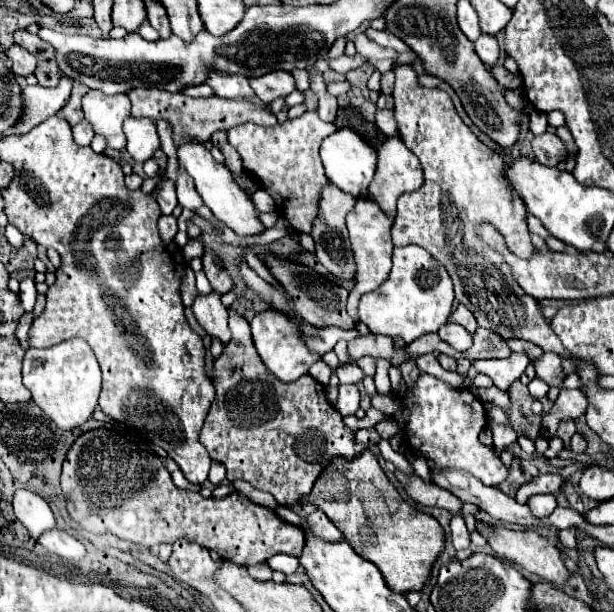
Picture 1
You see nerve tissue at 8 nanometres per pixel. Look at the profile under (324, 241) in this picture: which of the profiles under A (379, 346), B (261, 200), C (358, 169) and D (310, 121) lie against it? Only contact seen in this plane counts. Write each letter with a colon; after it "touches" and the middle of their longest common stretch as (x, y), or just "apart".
A: apart
B: apart
C: touches (342, 190)
D: touches (319, 207)

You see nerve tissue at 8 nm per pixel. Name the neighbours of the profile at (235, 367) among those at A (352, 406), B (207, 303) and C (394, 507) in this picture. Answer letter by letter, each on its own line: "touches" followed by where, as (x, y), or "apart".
A: touches (338, 411)
B: touches (228, 327)
C: touches (325, 467)

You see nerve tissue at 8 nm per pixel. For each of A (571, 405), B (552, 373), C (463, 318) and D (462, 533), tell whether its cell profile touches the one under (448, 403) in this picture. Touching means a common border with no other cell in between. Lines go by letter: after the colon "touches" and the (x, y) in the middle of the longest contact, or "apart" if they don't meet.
A: apart
B: apart
C: apart
D: apart

